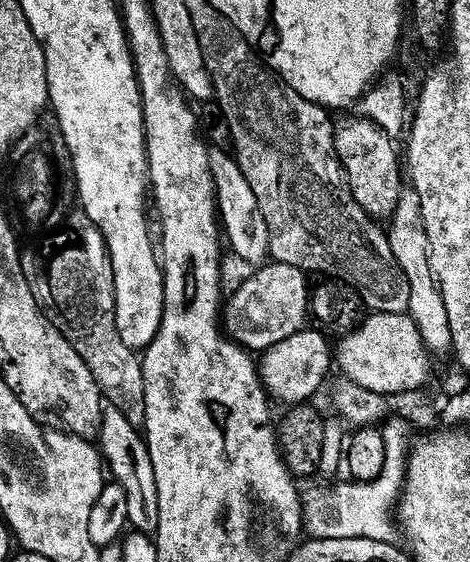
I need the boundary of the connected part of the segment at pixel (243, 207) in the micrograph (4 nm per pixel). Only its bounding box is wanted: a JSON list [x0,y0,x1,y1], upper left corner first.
[208,147,269,266]

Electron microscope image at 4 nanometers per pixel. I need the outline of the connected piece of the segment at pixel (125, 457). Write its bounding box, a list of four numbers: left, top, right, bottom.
[98,406,158,533]

